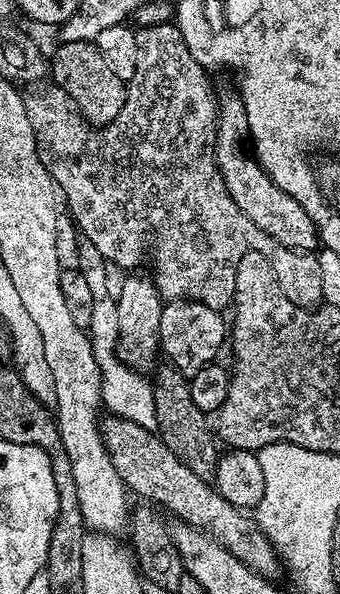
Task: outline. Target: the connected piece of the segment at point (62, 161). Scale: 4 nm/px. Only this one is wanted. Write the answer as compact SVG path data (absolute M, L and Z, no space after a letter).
M173 22L148 24L139 27L135 31L134 37L136 38L136 74L132 74L132 78L126 84L126 101L120 114L111 124L88 126L85 118L82 117L81 110L76 106L76 102L72 102L72 98L68 98L65 90L57 86L49 86L50 88L44 89L43 92L34 92L31 96L25 97L28 122L32 122L32 130L36 134L40 162L44 162L44 166L50 171L50 177L54 179L57 191L64 197L65 207L66 204L70 207L70 212L74 215L79 230L82 231L81 235L88 242L92 242L92 246L96 246L96 250L100 250L102 257L111 265L119 264L120 267L126 268L129 264L141 262L142 247L146 244L146 235L151 232L154 235L155 272L153 272L152 279L158 292L162 295L163 301L166 302L195 300L209 308L229 309L234 303L236 266L240 266L240 258L244 258L244 254L249 252L259 252L264 254L264 258L268 258L268 262L272 266L272 274L276 274L276 282L280 282L280 290L284 290L284 298L288 298L288 302L311 310L319 307L324 300L322 294L324 287L323 279L320 278L320 262L317 255L314 252L297 252L286 248L280 242L276 242L276 238L264 234L264 230L260 230L260 226L256 226L252 222L252 218L248 218L248 214L244 214L244 210L240 210L240 206L236 206L236 202L232 202L232 194L228 194L228 186L214 162L213 155L209 151L202 152L202 132L213 134L218 131L218 101L215 89L210 89L210 80L206 77L209 76L207 69L201 68L196 62L196 58L192 58L177 24Z

